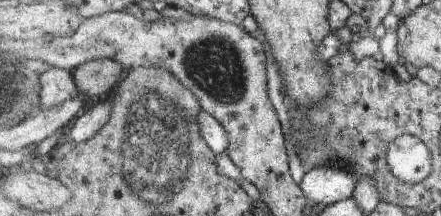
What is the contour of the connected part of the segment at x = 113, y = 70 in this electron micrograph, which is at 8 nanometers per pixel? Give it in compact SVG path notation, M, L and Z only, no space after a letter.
M107 58L84 63L73 72L80 94L100 100L110 97L115 83L120 82L126 73L120 61Z

